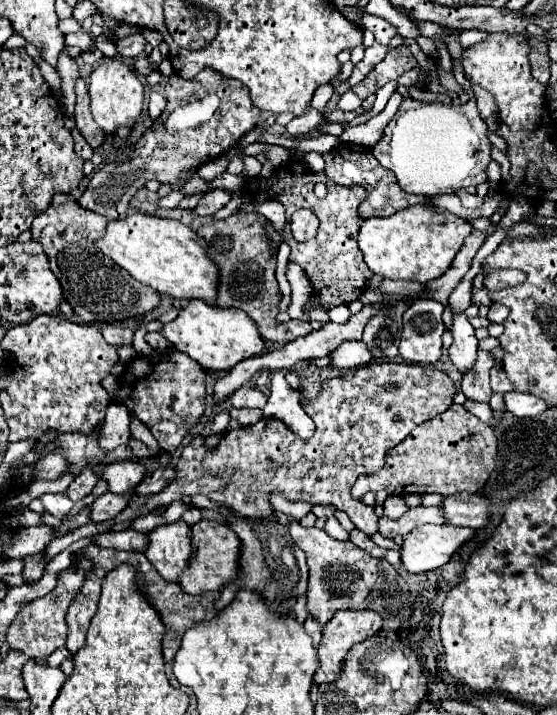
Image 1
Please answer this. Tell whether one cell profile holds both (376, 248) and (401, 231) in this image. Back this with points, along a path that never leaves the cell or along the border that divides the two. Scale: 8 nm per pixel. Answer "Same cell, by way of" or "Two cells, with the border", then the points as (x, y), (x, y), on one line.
Same cell, by way of (383, 246)

